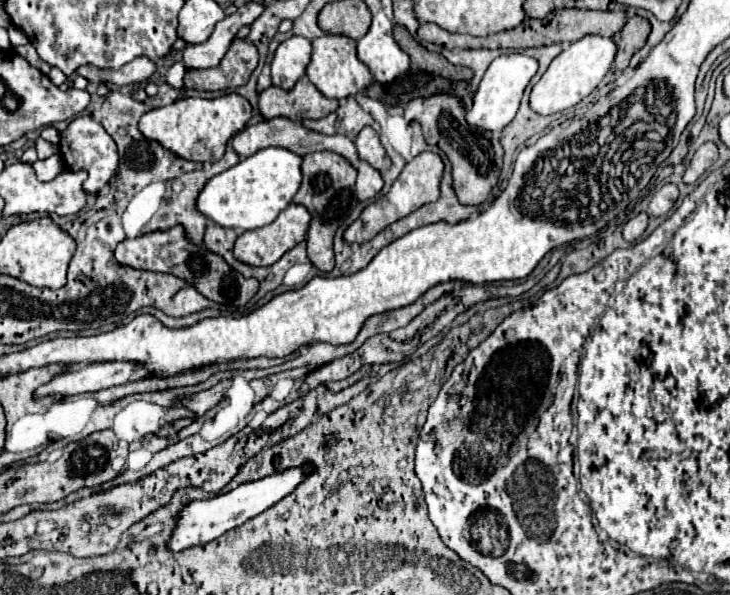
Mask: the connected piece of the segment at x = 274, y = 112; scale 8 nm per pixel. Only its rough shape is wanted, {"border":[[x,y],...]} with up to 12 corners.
{"border":[[307,76],[293,90],[259,94],[265,120],[319,120],[337,110]]}

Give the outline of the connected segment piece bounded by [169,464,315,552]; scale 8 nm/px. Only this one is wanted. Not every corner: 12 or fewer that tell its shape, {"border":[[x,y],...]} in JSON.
{"border":[[313,464],[191,502],[169,550],[219,538],[291,494]]}

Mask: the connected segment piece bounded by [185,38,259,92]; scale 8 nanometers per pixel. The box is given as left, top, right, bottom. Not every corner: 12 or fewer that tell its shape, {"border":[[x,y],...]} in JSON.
{"border":[[235,38],[217,68],[187,70],[185,88],[217,92],[247,84],[257,48]]}

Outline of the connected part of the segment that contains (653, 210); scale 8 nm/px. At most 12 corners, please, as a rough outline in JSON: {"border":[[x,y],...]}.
{"border":[[675,184],[665,186],[649,204],[651,216],[663,216],[679,196]]}

